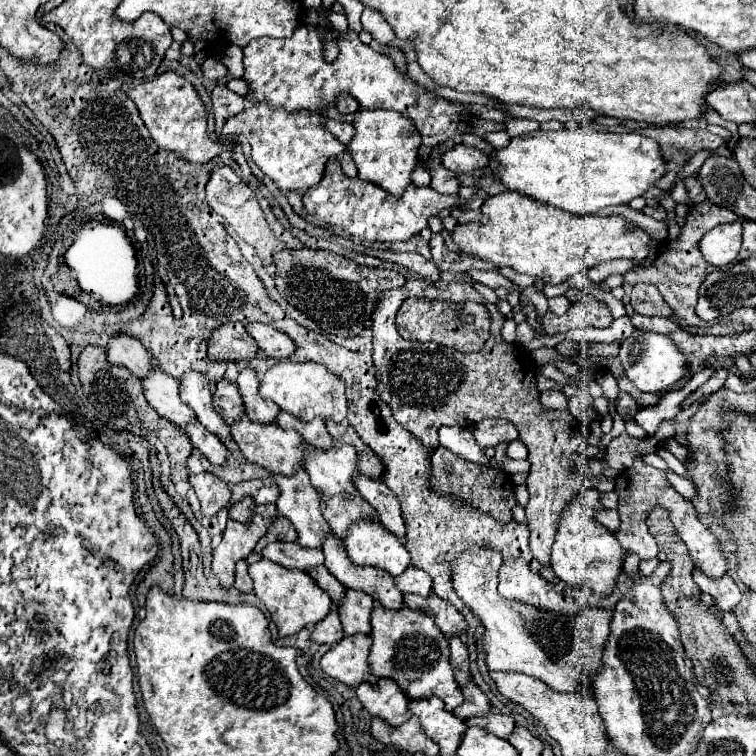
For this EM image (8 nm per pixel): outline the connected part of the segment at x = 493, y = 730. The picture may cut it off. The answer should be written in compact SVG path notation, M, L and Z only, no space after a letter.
M490 712L484 718L466 720L466 726L478 726L478 728L482 728L498 738L504 738L504 740L508 740L508 736L514 732L514 720L506 714L500 714L500 712Z

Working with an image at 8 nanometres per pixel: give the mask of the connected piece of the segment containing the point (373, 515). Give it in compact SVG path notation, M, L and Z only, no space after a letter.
M326 498L324 500L324 518L328 518L328 526L336 538L344 540L348 536L348 526L358 520L378 522L378 512L364 502L364 498Z

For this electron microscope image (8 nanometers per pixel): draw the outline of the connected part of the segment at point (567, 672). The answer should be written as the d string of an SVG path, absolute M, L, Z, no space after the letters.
M488 548L468 550L452 564L452 584L456 594L486 628L486 664L490 672L528 674L560 694L582 690L584 676L588 672L598 674L602 668L604 642L610 634L612 612L604 608L586 608L578 616L548 614L534 606L506 600L496 590L500 564L500 554Z

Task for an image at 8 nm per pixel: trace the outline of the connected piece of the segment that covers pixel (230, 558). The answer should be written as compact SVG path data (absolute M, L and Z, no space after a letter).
M260 514L252 518L248 524L240 524L236 520L228 520L222 542L212 554L212 572L220 580L222 588L232 588L234 584L234 566L238 560L244 560L258 540L268 532L268 526Z

